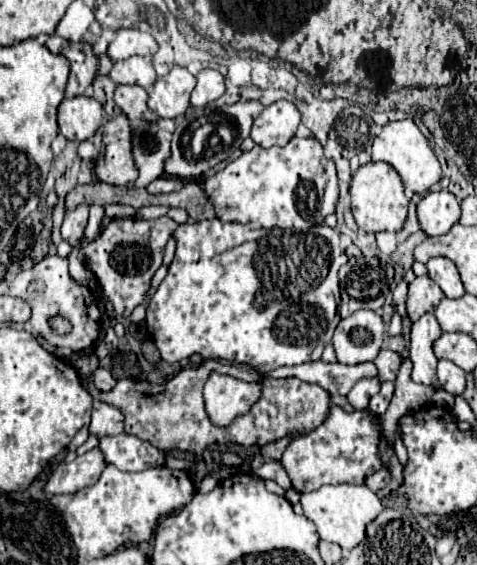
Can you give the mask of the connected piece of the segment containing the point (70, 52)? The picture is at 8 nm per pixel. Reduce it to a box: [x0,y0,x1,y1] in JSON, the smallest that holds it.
[47,35,99,97]

